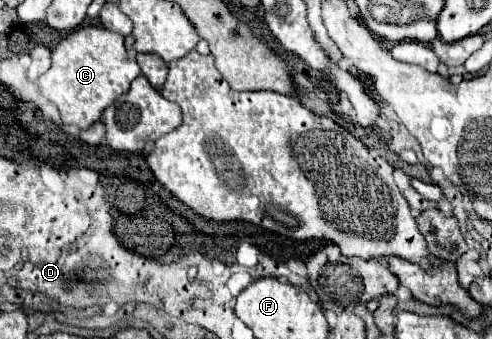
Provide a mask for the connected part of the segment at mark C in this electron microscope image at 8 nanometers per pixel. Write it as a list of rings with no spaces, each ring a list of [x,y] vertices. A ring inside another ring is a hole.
[[[81,27],[53,49],[53,65],[39,77],[37,85],[39,91],[57,105],[65,125],[89,129],[93,123],[101,121],[103,111],[115,99],[129,91],[131,81],[139,73],[137,61],[127,55],[123,35],[99,27]]]

